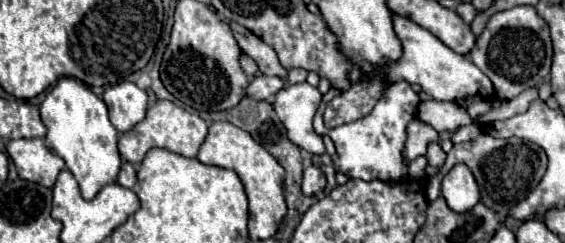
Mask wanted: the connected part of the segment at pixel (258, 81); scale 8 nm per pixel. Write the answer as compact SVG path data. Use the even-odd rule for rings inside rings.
M256 74L248 88L244 90L248 98L252 100L272 100L274 94L284 86L284 82L280 78L270 78L270 76L264 76L264 74Z

